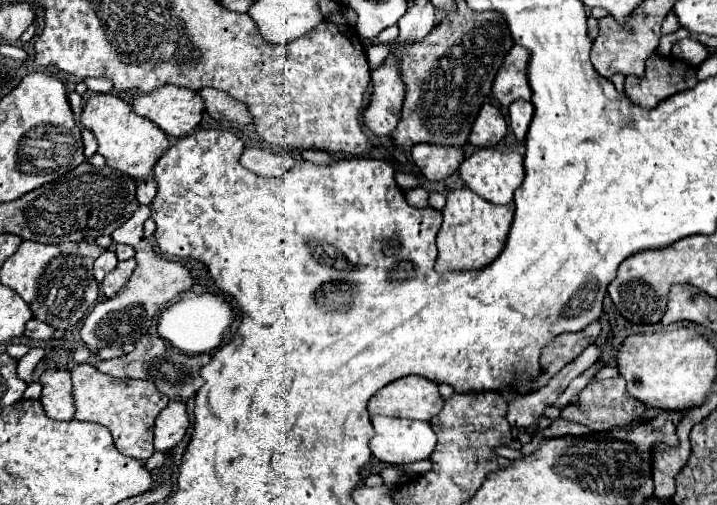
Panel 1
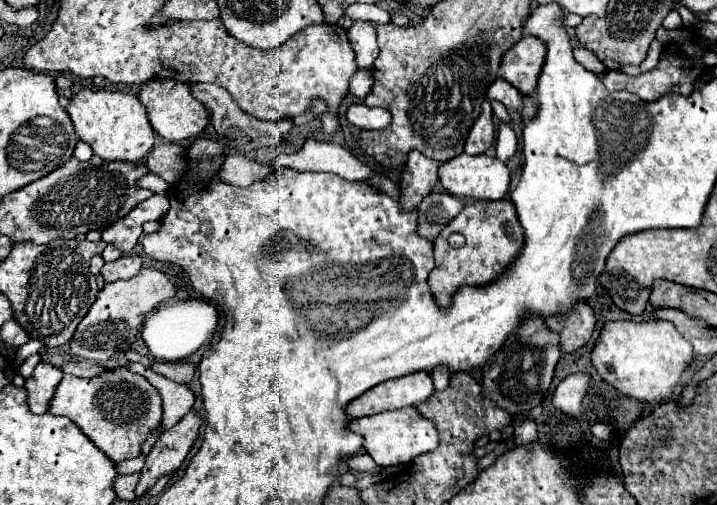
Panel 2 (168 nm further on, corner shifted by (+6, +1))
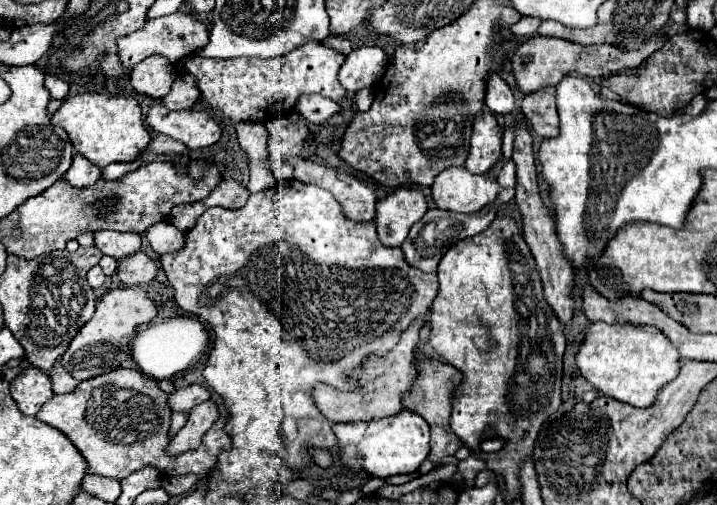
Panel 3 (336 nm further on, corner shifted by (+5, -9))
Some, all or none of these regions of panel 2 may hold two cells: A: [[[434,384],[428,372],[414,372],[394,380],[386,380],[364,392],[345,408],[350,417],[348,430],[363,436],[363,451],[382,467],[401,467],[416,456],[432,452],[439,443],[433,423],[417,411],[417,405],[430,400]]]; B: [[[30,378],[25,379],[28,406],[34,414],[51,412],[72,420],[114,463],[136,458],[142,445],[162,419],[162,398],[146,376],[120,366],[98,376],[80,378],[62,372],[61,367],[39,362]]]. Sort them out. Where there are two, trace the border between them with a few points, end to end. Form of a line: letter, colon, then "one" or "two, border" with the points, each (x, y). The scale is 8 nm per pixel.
A: two, border (415, 407), (400, 407), (350, 419)
B: two, border (64, 373), (54, 389), (48, 406), (49, 411)

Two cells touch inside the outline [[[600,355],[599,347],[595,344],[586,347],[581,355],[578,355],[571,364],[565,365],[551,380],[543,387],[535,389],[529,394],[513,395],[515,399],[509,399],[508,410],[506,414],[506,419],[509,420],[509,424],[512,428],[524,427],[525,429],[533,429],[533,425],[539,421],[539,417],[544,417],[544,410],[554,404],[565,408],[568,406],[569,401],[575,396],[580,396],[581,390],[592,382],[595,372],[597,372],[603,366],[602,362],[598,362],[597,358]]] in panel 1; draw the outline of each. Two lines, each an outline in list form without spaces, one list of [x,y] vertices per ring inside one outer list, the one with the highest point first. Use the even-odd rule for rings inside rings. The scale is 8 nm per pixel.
[[[595,344],[586,347],[581,355],[578,355],[571,364],[565,365],[551,380],[543,387],[535,389],[529,394],[513,395],[515,399],[509,399],[506,419],[512,428],[524,427],[533,429],[533,425],[544,417],[544,410],[554,404],[557,398],[567,389],[567,386],[588,371],[594,363],[598,362],[600,355],[599,347]]]
[[[596,362],[593,366],[591,366],[591,368],[588,369],[588,371],[583,372],[581,376],[573,379],[569,386],[567,386],[567,389],[564,391],[564,393],[562,393],[561,396],[557,398],[557,401],[554,402],[554,405],[562,408],[568,406],[569,401],[571,401],[571,399],[573,399],[575,396],[579,397],[581,390],[588,385],[589,382],[592,382],[595,372],[601,369],[602,366],[602,362]]]

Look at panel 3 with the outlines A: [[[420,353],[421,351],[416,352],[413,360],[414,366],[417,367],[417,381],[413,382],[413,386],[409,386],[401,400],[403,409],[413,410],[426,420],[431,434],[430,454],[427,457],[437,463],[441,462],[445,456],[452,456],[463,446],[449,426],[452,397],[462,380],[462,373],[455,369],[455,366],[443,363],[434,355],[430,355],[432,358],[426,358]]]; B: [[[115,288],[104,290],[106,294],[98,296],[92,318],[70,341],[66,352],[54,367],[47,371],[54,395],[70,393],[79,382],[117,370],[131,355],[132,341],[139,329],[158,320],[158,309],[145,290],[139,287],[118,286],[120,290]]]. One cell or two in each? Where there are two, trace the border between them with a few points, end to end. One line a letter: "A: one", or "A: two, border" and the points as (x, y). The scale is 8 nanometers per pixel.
A: one
B: two, border (57, 362), (68, 372), (79, 381)

